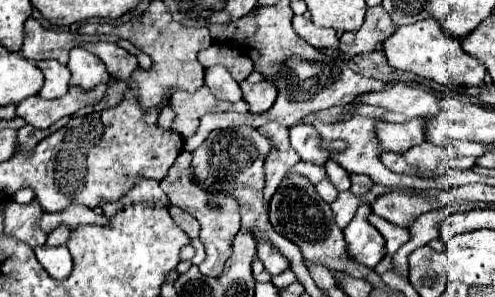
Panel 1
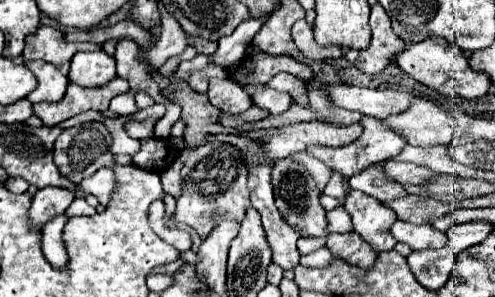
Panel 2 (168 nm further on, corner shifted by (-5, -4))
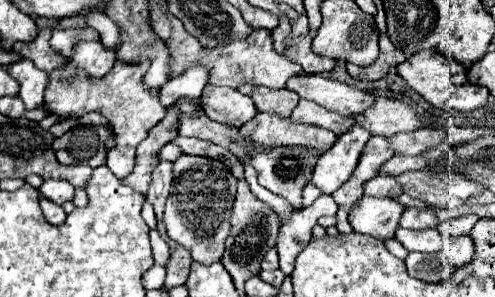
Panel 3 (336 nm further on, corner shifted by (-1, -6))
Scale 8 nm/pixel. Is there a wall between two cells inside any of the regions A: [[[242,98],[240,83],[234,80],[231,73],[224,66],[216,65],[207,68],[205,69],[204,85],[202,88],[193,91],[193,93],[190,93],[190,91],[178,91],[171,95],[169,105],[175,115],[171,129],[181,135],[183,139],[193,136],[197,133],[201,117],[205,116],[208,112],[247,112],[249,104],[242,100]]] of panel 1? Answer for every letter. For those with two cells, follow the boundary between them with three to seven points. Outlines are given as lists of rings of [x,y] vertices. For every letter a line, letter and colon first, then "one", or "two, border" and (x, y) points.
A: two, border (204, 84), (219, 99), (226, 101), (241, 100)

